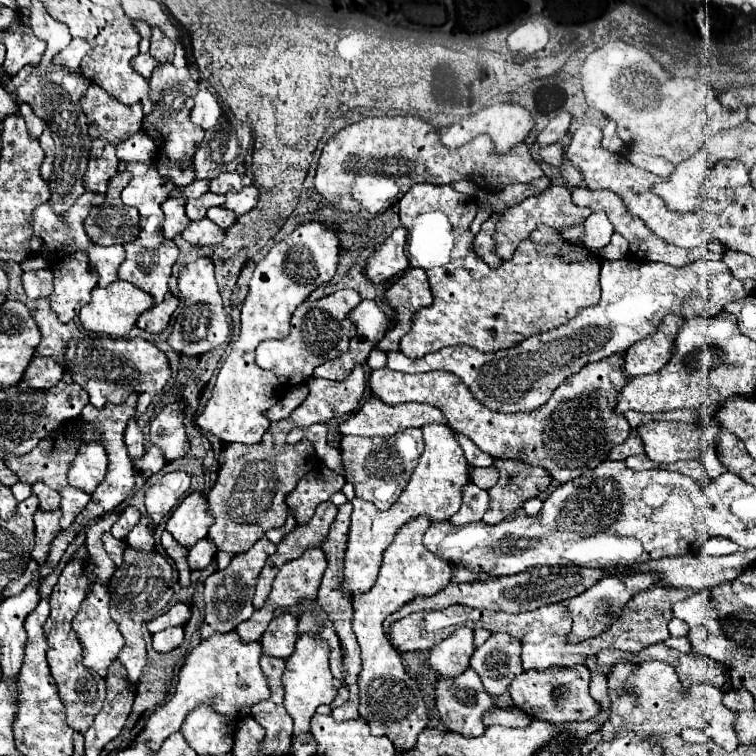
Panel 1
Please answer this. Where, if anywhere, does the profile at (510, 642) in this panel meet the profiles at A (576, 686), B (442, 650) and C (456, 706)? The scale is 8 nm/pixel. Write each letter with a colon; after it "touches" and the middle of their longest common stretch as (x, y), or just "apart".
A: touches (513, 680)
B: touches (471, 656)
C: touches (480, 681)

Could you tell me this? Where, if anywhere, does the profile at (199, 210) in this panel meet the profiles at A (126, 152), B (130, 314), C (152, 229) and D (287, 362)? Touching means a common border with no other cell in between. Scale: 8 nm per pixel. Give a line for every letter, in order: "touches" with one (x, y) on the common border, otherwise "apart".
A: apart
B: apart
C: apart
D: apart

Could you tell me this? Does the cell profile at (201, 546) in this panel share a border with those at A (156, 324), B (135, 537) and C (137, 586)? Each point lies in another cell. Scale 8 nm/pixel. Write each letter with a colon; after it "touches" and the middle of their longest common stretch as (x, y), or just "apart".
A: apart
B: apart
C: apart

